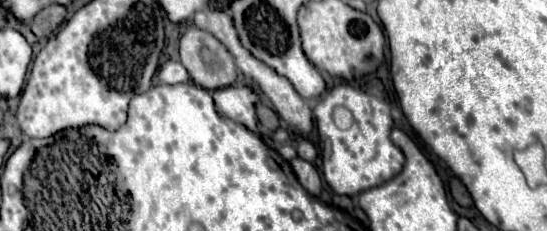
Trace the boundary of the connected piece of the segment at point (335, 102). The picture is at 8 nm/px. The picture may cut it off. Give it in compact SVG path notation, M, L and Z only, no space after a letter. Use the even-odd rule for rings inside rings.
M369 79L365 85L355 87L355 89L351 89L349 83L341 83L333 87L333 91L317 103L313 113L319 127L323 177L337 195L355 197L361 191L383 185L385 181L393 179L401 171L405 157L401 149L397 149L389 137L391 127L393 127L391 107L379 79ZM339 105L349 109L353 115L353 125L347 131L337 129L337 125L333 123L333 109Z

